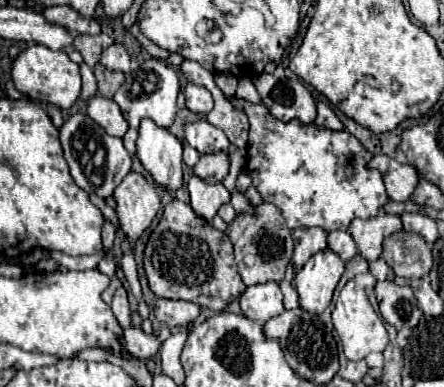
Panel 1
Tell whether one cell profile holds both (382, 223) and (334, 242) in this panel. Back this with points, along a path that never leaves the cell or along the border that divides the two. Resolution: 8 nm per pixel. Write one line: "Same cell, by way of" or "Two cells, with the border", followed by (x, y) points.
Two cells, with the border (348, 230), (351, 233), (351, 236), (353, 236), (355, 244), (357, 244), (358, 253)

